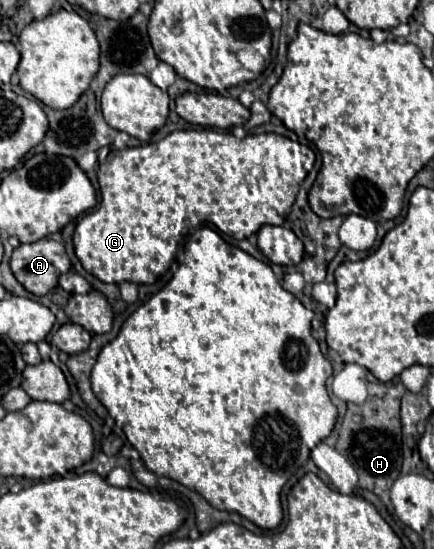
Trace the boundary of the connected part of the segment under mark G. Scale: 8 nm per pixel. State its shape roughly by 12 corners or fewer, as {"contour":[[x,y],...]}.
{"contour":[[265,133],[113,149],[75,255],[151,285],[191,227],[283,225],[315,154]]}

